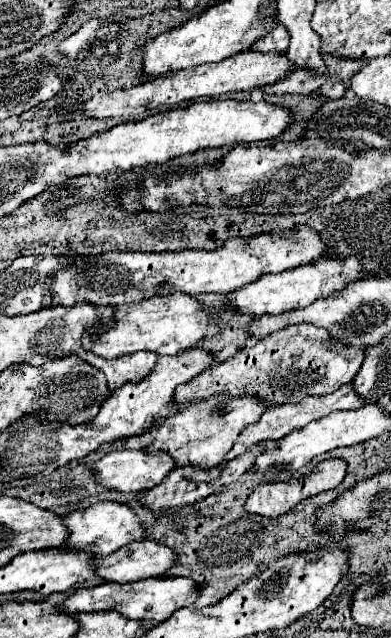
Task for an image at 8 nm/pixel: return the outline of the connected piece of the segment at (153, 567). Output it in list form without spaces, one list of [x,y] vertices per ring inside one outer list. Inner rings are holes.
[[[147,539],[133,541],[111,555],[95,555],[95,573],[103,581],[131,583],[149,577],[163,577],[175,563],[175,553],[161,543]]]

